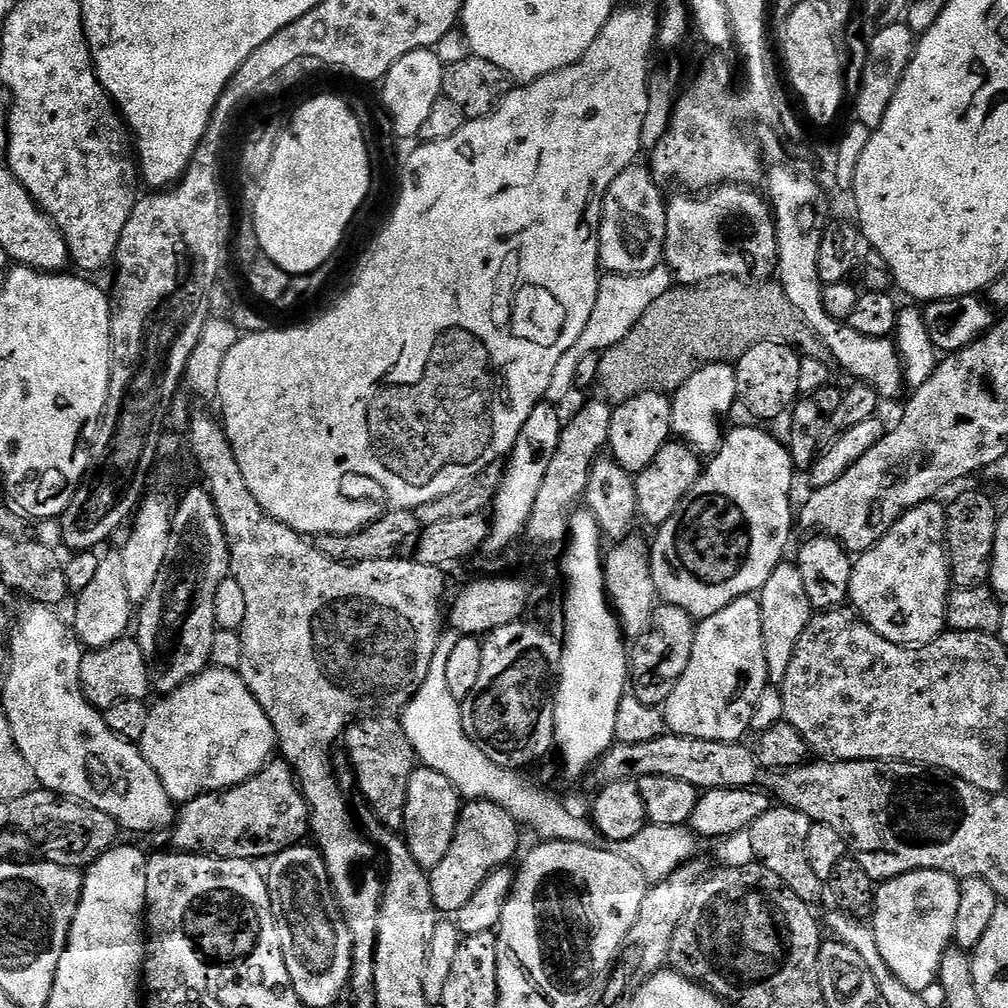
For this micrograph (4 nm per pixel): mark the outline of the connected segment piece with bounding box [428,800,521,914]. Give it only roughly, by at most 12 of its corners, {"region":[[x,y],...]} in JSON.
{"region":[[467,801],[430,869],[437,913],[454,914],[520,848],[502,806]]}

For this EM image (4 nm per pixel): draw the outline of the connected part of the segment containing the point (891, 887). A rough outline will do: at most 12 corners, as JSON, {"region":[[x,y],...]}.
{"region":[[918,870],[875,889],[886,966],[924,994],[953,943],[960,881]]}

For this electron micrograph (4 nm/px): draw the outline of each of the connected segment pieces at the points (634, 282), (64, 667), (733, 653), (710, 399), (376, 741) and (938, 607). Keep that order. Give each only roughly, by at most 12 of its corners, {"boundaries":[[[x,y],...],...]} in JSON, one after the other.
{"boundaries":[[[661,266],[600,277],[594,314],[546,397],[563,405],[580,363],[618,346],[674,286]],[[48,606],[10,628],[2,707],[49,793],[128,832],[174,823],[139,747],[83,694]],[[760,602],[697,623],[662,705],[674,736],[734,744],[770,681]],[[707,364],[671,397],[672,436],[720,450],[737,407],[732,364]],[[361,718],[342,748],[371,815],[406,822],[416,752],[396,718]],[[932,502],[855,561],[851,607],[905,646],[945,631],[948,513]]]}

